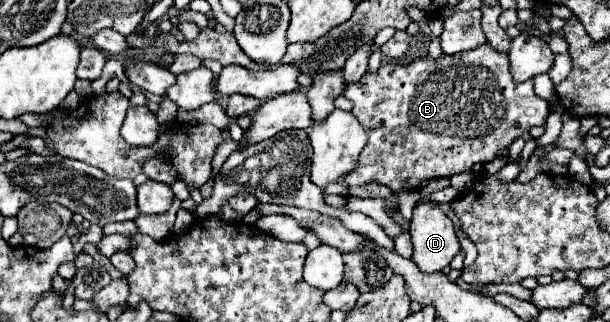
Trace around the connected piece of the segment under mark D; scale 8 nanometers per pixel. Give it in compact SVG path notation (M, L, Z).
M426 196L426 202L418 202L418 204L416 204L408 232L410 232L412 244L414 244L412 260L414 260L416 266L418 266L422 272L426 272L426 274L442 272L442 270L452 262L452 258L460 252L460 242L458 242L458 238L456 238L452 220L440 210L438 204L430 202L428 196Z

